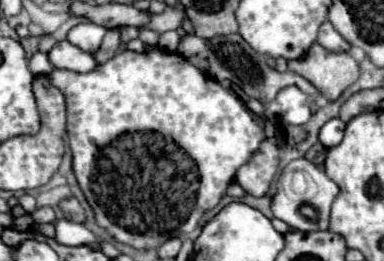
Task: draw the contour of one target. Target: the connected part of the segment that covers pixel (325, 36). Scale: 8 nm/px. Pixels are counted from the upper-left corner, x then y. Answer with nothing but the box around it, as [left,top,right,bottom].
[319,22,351,52]

